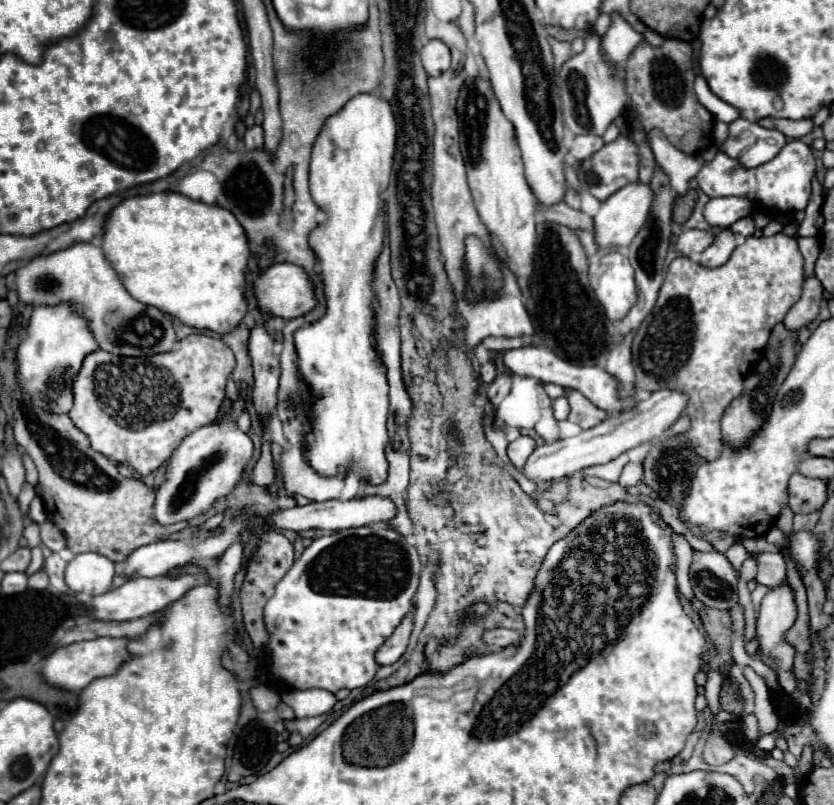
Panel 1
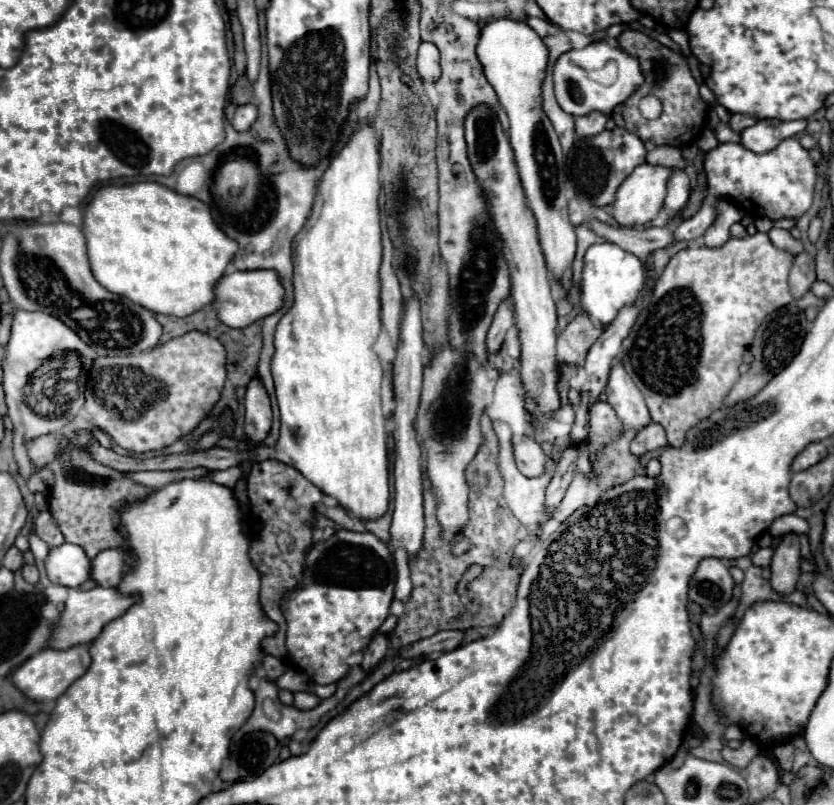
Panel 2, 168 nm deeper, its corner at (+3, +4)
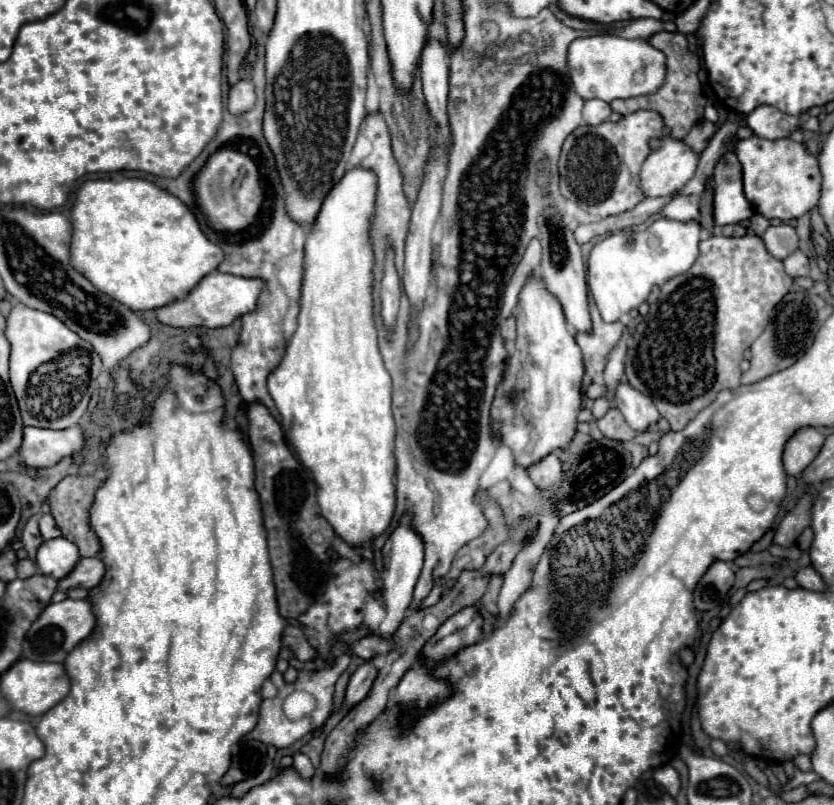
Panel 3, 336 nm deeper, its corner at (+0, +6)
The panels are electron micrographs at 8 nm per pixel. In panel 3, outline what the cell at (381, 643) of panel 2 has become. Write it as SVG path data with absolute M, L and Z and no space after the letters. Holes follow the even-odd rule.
M364 662L362 666L358 666L358 670L352 674L352 678L348 682L344 706L354 708L358 702L362 702L366 698L366 694L370 692L376 676L378 676L378 668L372 662Z

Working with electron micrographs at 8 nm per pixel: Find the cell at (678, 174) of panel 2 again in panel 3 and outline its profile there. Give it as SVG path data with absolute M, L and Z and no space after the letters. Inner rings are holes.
M676 196L664 206L662 216L676 222L692 222L700 218L698 204L700 204L700 198L696 196Z

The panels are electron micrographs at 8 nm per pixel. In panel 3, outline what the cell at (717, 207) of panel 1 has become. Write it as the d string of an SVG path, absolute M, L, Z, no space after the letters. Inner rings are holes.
M658 218L646 230L622 230L594 244L588 258L588 288L604 322L616 322L620 316L636 310L650 296L654 286L662 286L674 276L686 272L698 258L700 224L678 224Z

